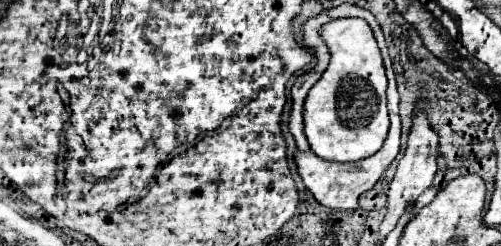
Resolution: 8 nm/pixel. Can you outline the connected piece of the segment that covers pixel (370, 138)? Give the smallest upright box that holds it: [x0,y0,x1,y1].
[304,19,390,161]

